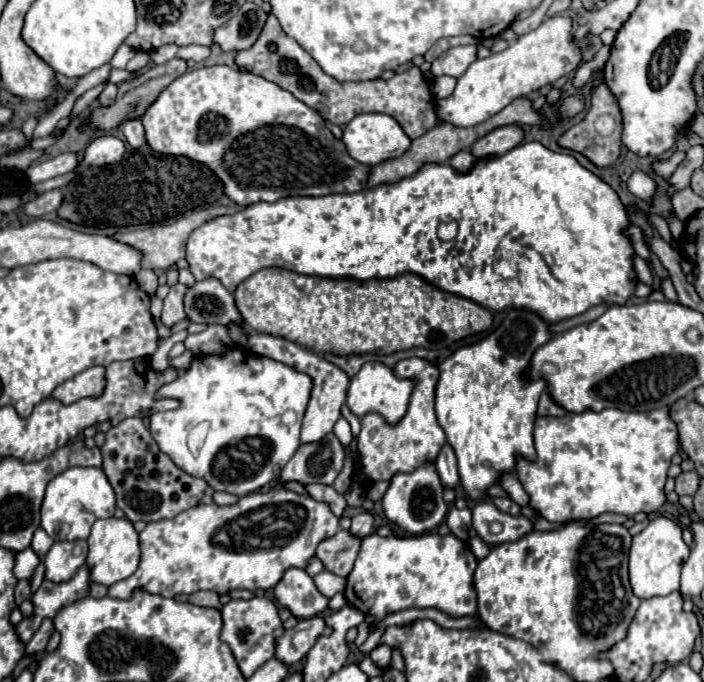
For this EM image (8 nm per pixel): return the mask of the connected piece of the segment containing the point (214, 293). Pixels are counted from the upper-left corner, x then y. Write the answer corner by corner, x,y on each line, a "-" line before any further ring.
213,276
195,282
193,286
187,288
185,292
185,314
189,322
197,322
197,324
237,324
243,328
243,332
249,336
249,330
245,328
241,314
235,306
233,294

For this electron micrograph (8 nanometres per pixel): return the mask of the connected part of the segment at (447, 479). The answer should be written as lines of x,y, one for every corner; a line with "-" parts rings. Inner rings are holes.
445,444
435,460
435,466
437,466
437,472
443,480
443,486
447,488
453,488
457,482
459,482
459,474
457,474
457,458
455,458
455,450

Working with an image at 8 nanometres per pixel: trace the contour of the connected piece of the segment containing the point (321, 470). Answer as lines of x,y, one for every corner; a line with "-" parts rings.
331,432
319,442
301,444
295,456
285,464
281,480
295,480
299,484
323,482
333,484
335,476
341,472
345,462
345,452
339,438

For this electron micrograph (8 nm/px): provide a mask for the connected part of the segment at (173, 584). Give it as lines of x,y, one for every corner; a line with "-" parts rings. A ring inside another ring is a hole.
273,488
265,494
247,494
237,504
197,504
183,510
171,520
149,522
139,534
141,538
141,564
133,576
109,586
109,596
129,600
135,590
175,598
179,594
191,594
197,590
213,590
225,594
233,588
245,590
271,590
275,588
289,568
305,568
315,558
317,546
339,532
339,518
333,514
327,502
317,502
311,496
289,492
285,488

